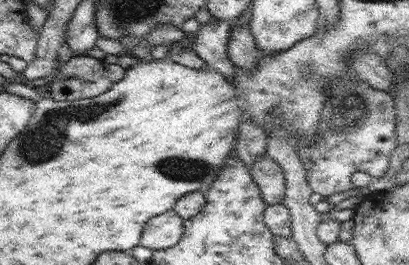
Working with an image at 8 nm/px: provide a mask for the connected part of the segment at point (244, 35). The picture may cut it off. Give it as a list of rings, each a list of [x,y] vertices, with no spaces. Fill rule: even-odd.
[[[249,23],[242,24],[231,31],[227,54],[234,65],[241,67],[245,72],[253,72],[260,56],[260,49],[256,45]]]

